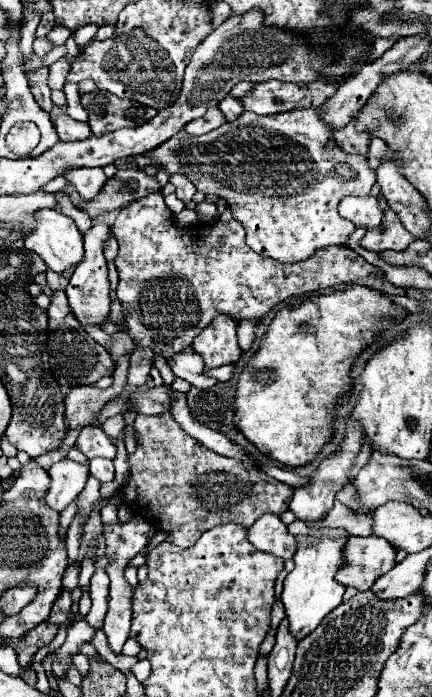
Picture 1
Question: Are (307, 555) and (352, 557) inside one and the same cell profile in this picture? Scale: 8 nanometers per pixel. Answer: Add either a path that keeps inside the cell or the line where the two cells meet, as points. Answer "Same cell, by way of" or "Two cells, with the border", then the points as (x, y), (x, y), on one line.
Two cells, with the border (346, 587), (342, 584), (339, 584), (339, 582), (335, 580), (335, 574), (339, 571), (340, 565), (343, 565), (343, 546), (347, 543), (348, 537)

